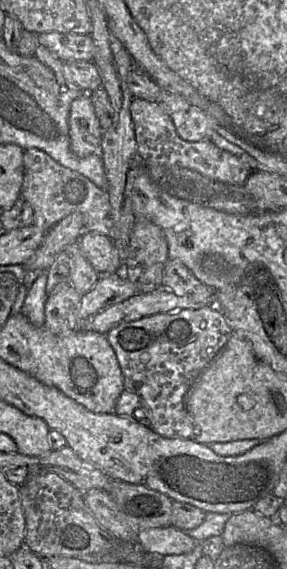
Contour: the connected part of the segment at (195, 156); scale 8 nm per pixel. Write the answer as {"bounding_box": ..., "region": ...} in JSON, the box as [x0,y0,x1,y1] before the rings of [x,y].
{"bounding_box":[129,98,252,185],"region":[[[134,98],[129,107],[137,152],[144,167],[177,166],[191,169],[222,183],[243,185],[252,171],[237,156],[208,141],[189,142],[177,134],[170,117],[157,102]]]}

